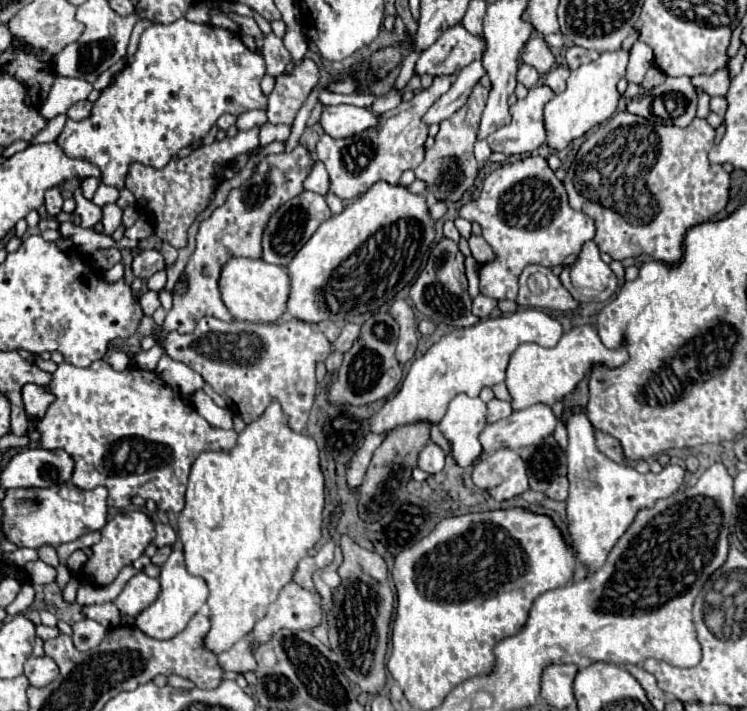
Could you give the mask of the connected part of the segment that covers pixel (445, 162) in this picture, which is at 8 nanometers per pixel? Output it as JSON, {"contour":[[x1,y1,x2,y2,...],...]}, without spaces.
{"contour":[[477,84,473,94,469,96,467,104,459,108,451,118,441,122,441,130,435,136,435,144,427,150,425,160,413,170,417,180,423,180,427,186,427,192,435,196,439,202,459,202,463,194,473,186,477,174,479,174,479,162,473,156,473,144,479,130,479,118,487,102,487,90]]}

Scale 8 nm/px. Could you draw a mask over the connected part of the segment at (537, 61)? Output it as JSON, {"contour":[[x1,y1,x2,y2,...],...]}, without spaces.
{"contour":[[531,38,525,44,521,58,525,64,531,64,533,68,537,68,539,74,547,74,555,64,555,56,543,38]]}

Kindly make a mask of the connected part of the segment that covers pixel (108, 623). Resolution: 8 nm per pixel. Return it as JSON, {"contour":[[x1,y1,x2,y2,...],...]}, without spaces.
{"contour":[[113,602,99,604,99,606,83,606,83,614,95,622,101,622,105,628,119,626,119,610]]}

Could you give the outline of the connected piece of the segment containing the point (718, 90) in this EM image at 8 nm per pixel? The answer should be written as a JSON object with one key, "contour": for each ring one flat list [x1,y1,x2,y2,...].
{"contour":[[727,66,715,70,715,72,709,74,709,76,707,76,707,74,693,76,691,80,693,80,693,84,695,84,699,90,707,92,709,96,725,96,727,90,729,90,729,82,731,82,731,78,729,78,729,68,727,68]]}

